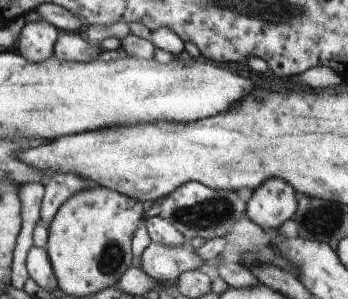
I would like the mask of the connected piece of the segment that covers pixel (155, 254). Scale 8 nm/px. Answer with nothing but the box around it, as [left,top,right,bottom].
[140,242,205,281]

